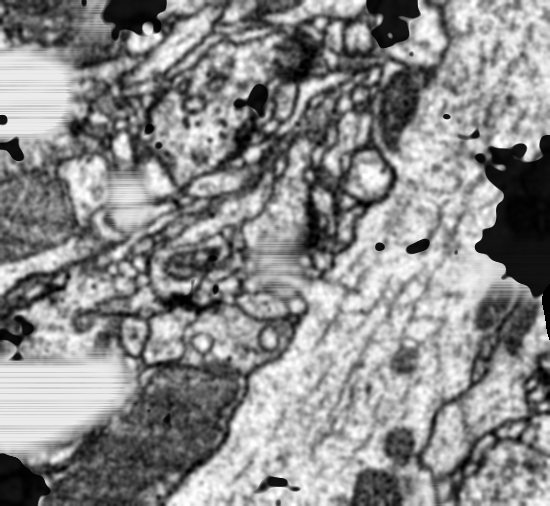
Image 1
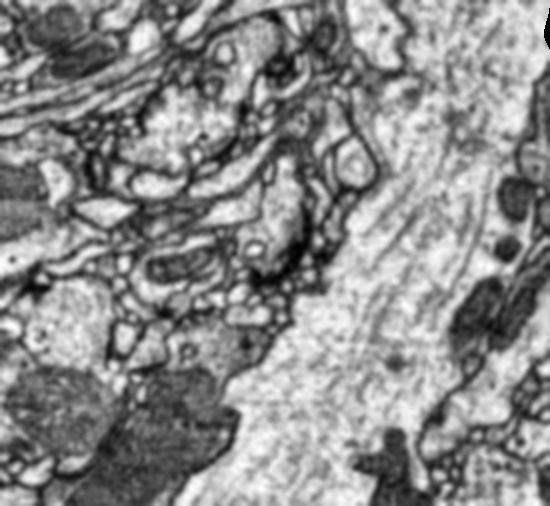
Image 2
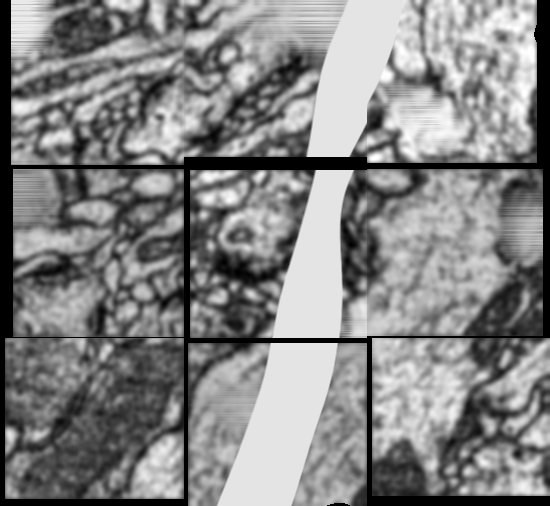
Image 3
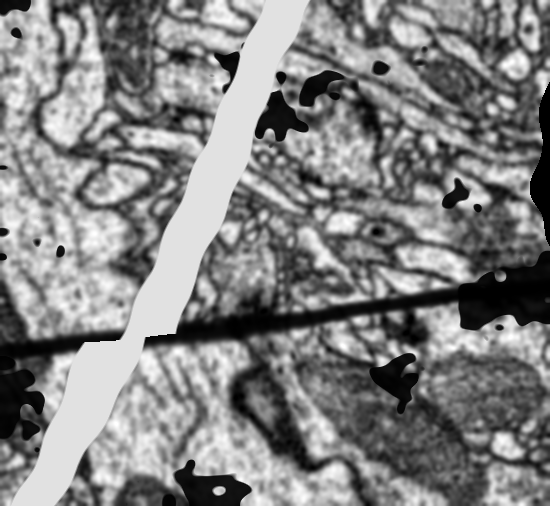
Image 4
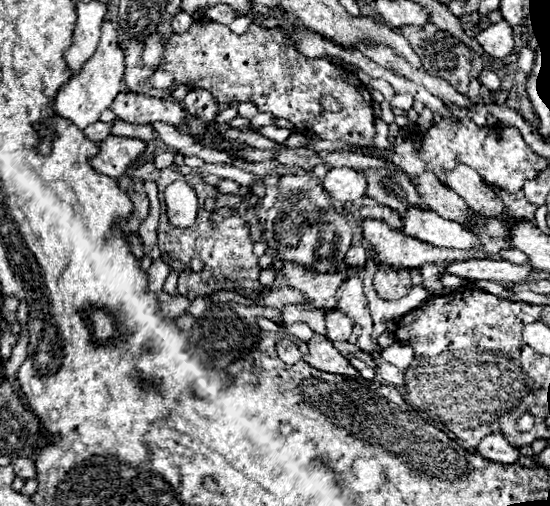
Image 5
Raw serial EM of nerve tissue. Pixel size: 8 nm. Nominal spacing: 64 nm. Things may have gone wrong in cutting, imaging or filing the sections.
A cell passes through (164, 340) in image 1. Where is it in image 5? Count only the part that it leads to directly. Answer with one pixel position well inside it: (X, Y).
(324, 358)

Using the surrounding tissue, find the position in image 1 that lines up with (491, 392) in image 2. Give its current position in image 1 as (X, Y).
(504, 389)

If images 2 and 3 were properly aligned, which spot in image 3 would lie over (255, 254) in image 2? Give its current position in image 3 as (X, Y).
(238, 238)

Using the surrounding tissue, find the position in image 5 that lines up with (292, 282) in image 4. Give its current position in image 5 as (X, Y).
(273, 255)

